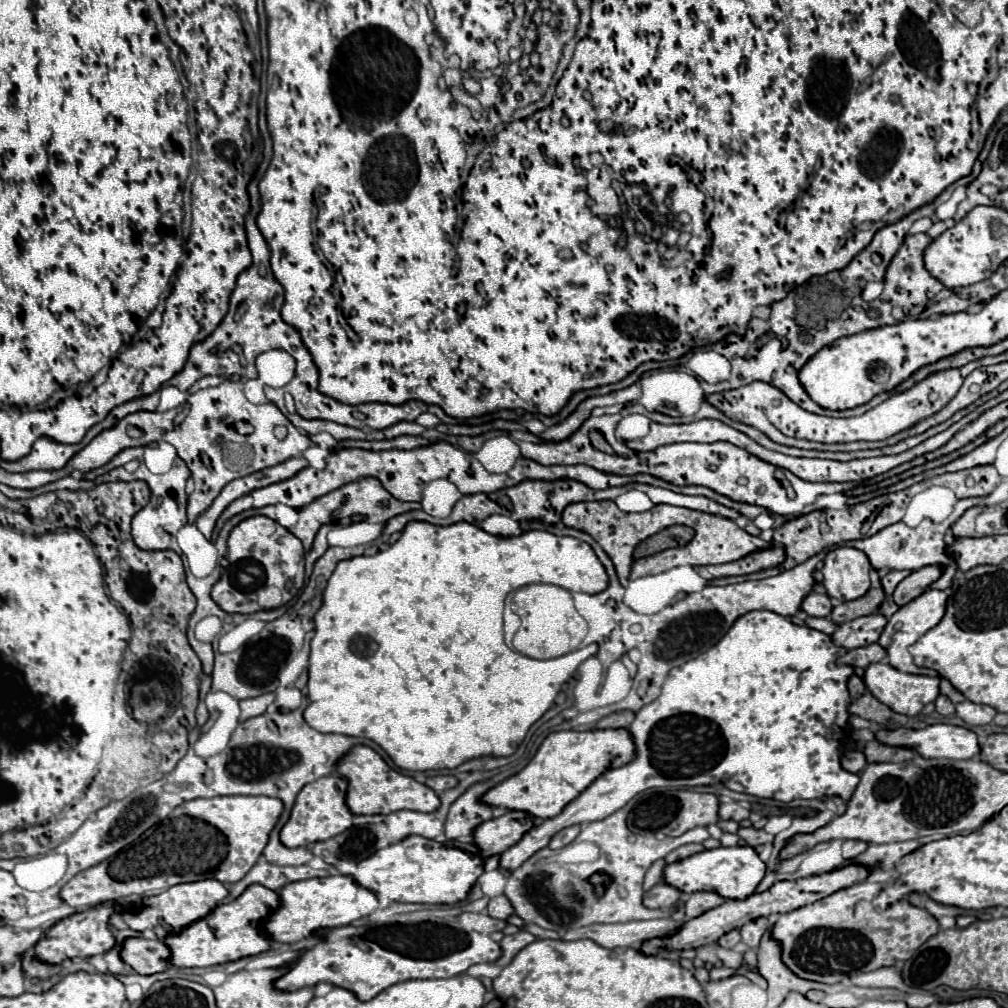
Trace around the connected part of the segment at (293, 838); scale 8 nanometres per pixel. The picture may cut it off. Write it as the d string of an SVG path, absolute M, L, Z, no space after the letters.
M337 773L317 779L315 783L309 783L307 787L303 787L295 799L289 821L283 825L279 833L281 843L285 847L307 847L311 843L331 839L347 831L349 827L353 827L355 815L345 805L345 791L347 791L347 781Z

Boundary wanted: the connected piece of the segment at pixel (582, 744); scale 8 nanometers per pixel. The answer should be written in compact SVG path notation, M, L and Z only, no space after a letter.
M625 729L603 731L557 731L549 733L539 745L535 757L519 773L489 789L481 801L489 807L523 811L535 819L549 819L583 793L603 771L621 767L635 757L635 745Z

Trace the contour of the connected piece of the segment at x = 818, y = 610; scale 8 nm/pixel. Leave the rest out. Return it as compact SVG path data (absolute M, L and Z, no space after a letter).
M811 591L811 593L803 599L801 609L803 609L807 615L811 615L811 617L827 617L827 615L831 613L833 605L831 605L831 599L829 599L827 595L819 595L819 593Z

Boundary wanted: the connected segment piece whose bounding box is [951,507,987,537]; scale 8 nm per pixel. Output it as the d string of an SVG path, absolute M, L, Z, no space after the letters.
M971 507L971 509L967 509L961 517L959 517L959 521L951 527L953 529L953 535L955 537L977 537L977 533L975 533L975 517L979 515L979 513L983 513L987 507Z

